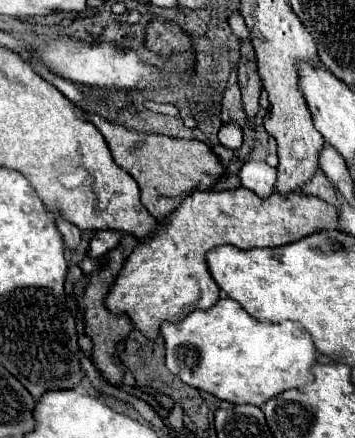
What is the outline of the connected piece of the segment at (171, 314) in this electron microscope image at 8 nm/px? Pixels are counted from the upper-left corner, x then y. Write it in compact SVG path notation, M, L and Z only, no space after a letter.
M235 188L235 190L221 190L221 192L193 192L189 194L177 210L173 210L165 224L147 240L135 246L131 256L121 266L113 288L109 290L109 296L105 298L105 306L111 312L123 312L131 318L135 328L149 340L155 340L159 334L159 326L163 322L179 322L185 314L191 314L195 310L207 310L211 304L219 300L219 288L213 282L209 268L205 264L205 254L219 246L219 244L233 244L243 250L249 250L253 246L285 246L289 242L297 242L305 236L311 236L313 232L321 230L339 230L339 210L331 204L327 204L321 198L307 196L301 192L291 192L289 196L271 194L269 198L259 198L255 192L247 188Z

